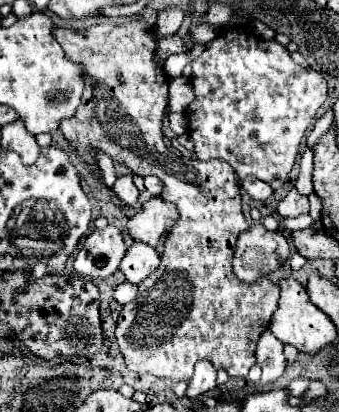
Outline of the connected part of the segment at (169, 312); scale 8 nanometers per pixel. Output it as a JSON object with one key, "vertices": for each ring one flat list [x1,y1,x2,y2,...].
{"vertices":[[133,16,133,18,125,18,125,20,105,20,101,24,95,24,87,30,71,30,71,28,57,28,53,30,57,42,61,44,61,48,65,50,65,56,71,60,71,62,77,62,83,66,85,70,85,94,81,98,81,104,75,112,73,118,67,118,67,120,61,120,61,132,65,134,65,138,79,150,81,158,89,164,95,164,95,154,91,152,91,148,99,148,103,150,105,154,109,154,113,160,117,162,123,162,125,166,129,166,129,170,133,174,139,174,139,176,157,176,165,188,161,192,161,196,169,202,175,202,177,208,179,208,179,222,173,226,173,230,167,234,165,238,165,248,163,248,163,254,161,254,161,264,157,268,155,274,151,274,149,278,145,278,141,284,139,284,139,294,133,302,125,304,121,314,119,314,119,322,117,322,117,330,115,330,115,336,117,336,117,344,119,344,119,350,125,358,125,364,129,370,133,372,139,372,139,374,153,374,157,378,173,378,173,380,191,380,193,376,193,366,197,360,201,358,207,358,213,362,215,368,227,368,229,376,237,376,237,378,247,378,247,372,249,368,255,364,255,348,257,348,257,338,269,328,269,322,271,322,271,316,273,312,277,310,277,302,279,302,279,286,273,284,267,276,263,276,259,282,255,284,243,284,235,274,233,274,233,268,231,268,231,258,233,258,233,246,235,246,235,240,237,240,237,234,245,230,245,226,249,226,243,218,243,212,241,212,241,194,239,194,239,186,235,184,235,174,233,174,233,168,227,164,227,162,221,162,221,160,209,160,209,162,199,162,199,160,189,160,181,154,171,154,169,148,165,146,165,140,163,140,163,118,165,118,165,112,167,112,167,104,169,104,169,98,167,98,167,74,163,68,159,68,155,64,155,54,159,50,159,36,155,36,155,30,147,26,145,18,143,16]]}

